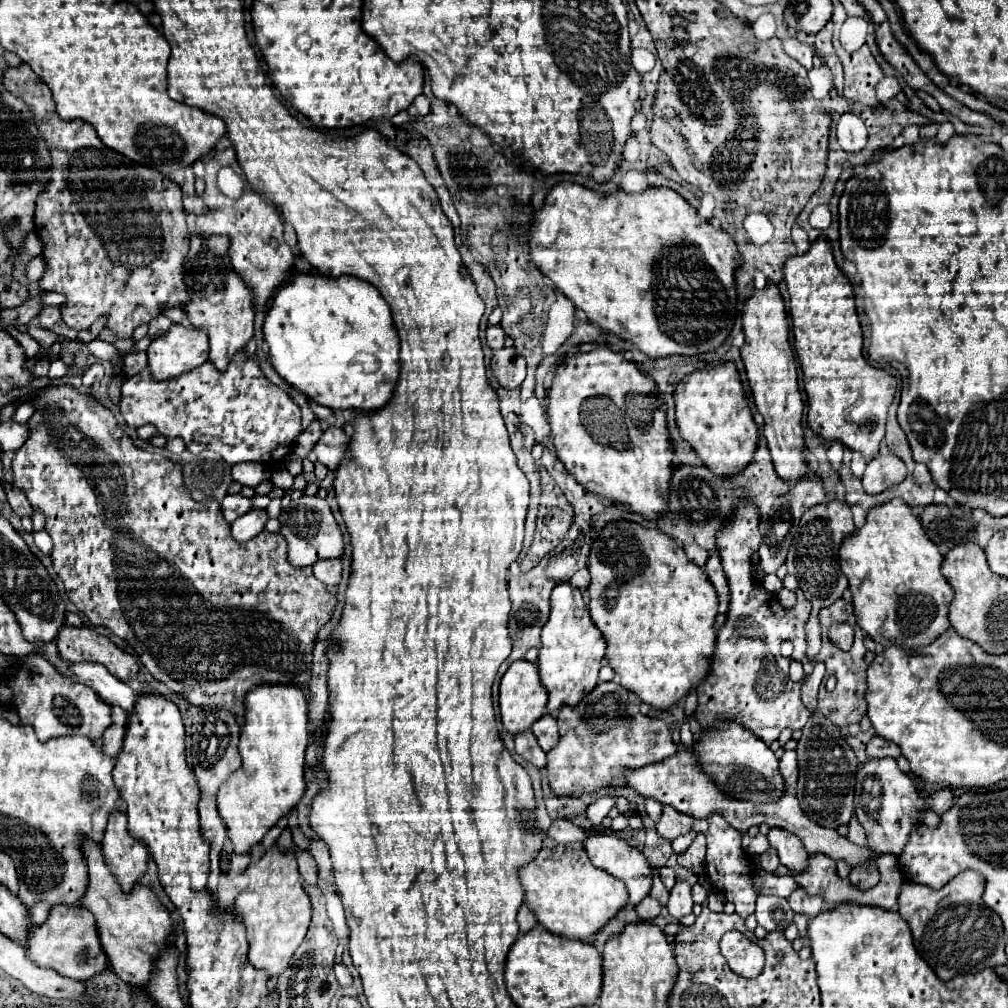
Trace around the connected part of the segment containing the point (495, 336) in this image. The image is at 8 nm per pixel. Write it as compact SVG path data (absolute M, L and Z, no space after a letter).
M491 325L487 327L487 345L491 349L501 349L505 343L505 333L501 329L501 325Z

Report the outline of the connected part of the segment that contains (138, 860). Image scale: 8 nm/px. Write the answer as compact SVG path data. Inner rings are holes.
M121 811L109 815L107 831L103 837L103 855L109 869L117 875L123 891L131 891L147 873L149 853L127 831L127 817Z

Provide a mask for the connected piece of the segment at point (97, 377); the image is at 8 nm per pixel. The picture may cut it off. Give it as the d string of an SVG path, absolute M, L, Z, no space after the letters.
M93 363L93 365L89 367L89 371L85 373L85 377L83 377L83 385L85 385L85 387L91 387L95 381L101 381L103 375L105 375L103 365L101 365L101 363Z

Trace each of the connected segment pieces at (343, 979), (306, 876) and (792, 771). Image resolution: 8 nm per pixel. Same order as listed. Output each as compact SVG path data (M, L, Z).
M335 961L333 969L335 969L337 981L339 981L339 985L341 985L341 987L347 987L347 985L351 985L351 983L353 983L353 977L351 977L349 969L343 965L343 961Z
M299 849L299 871L301 871L301 877L305 881L305 885L317 885L317 863L313 859L313 855L309 851L301 851Z
M785 751L785 755L779 761L779 767L781 767L781 775L783 775L787 787L795 789L795 785L797 785L797 753Z

